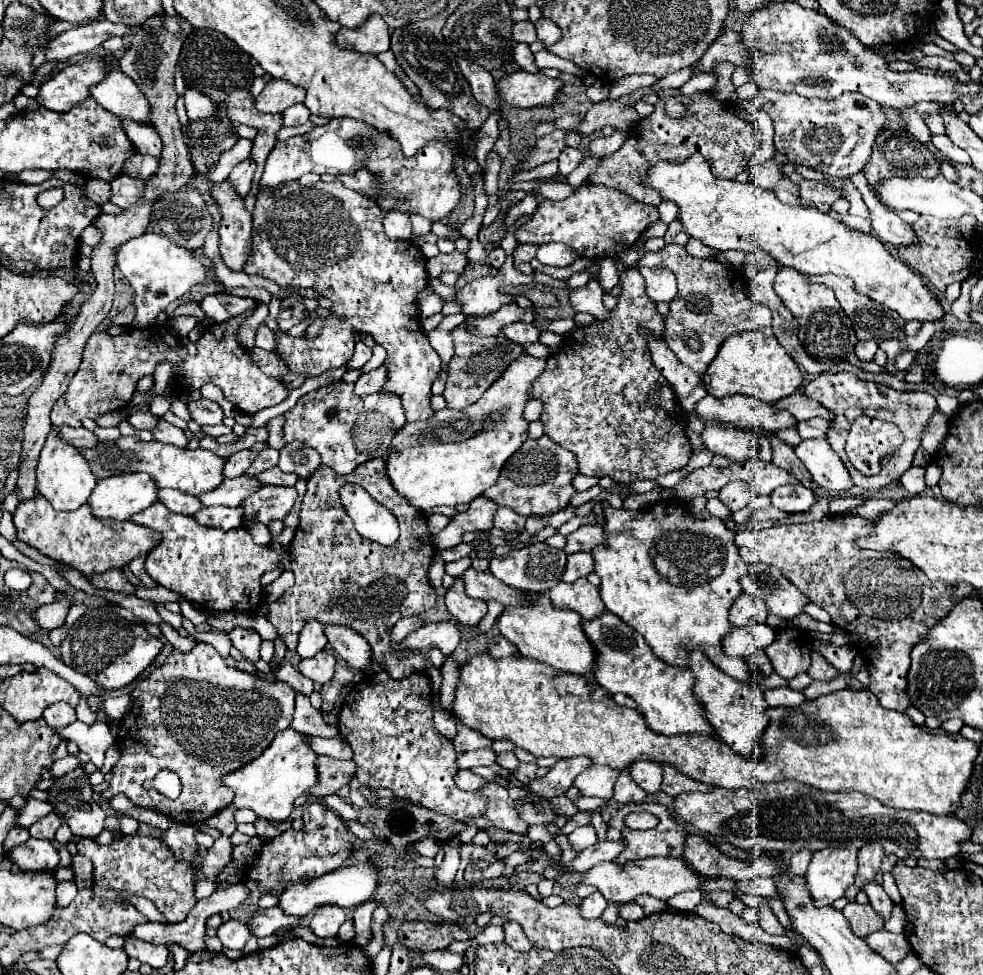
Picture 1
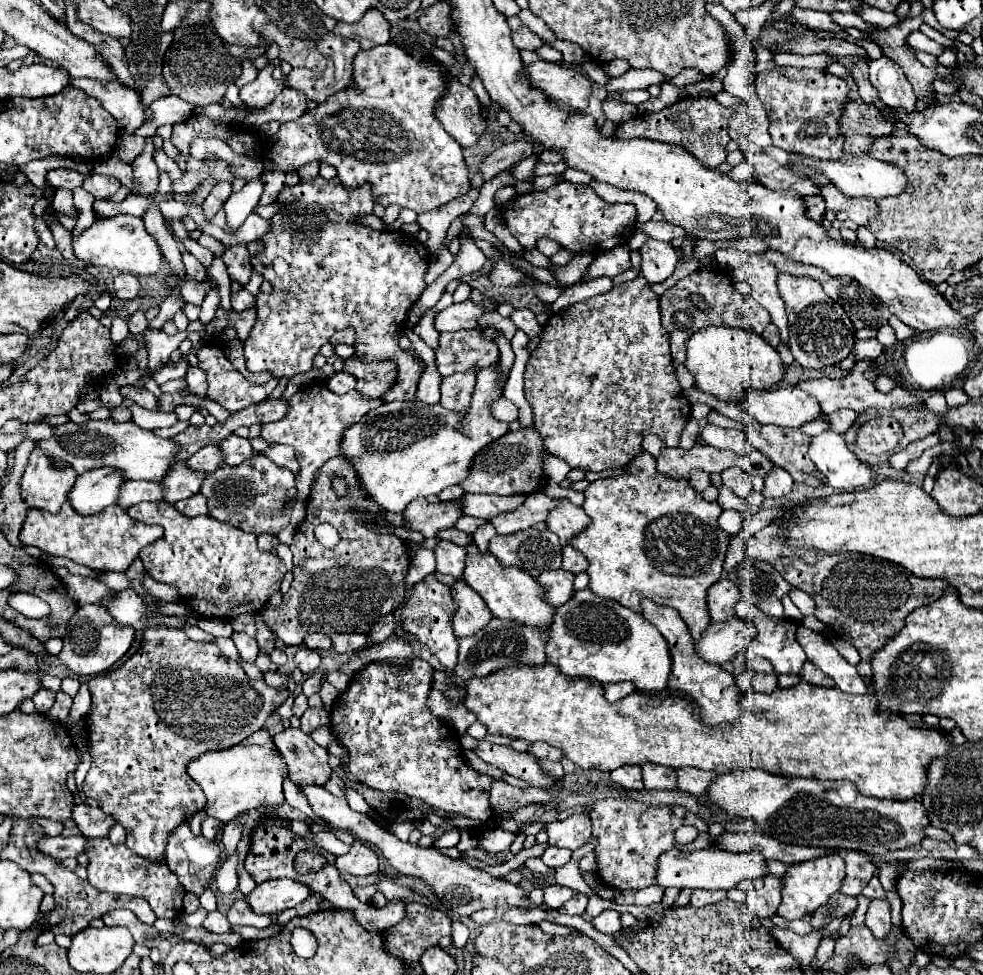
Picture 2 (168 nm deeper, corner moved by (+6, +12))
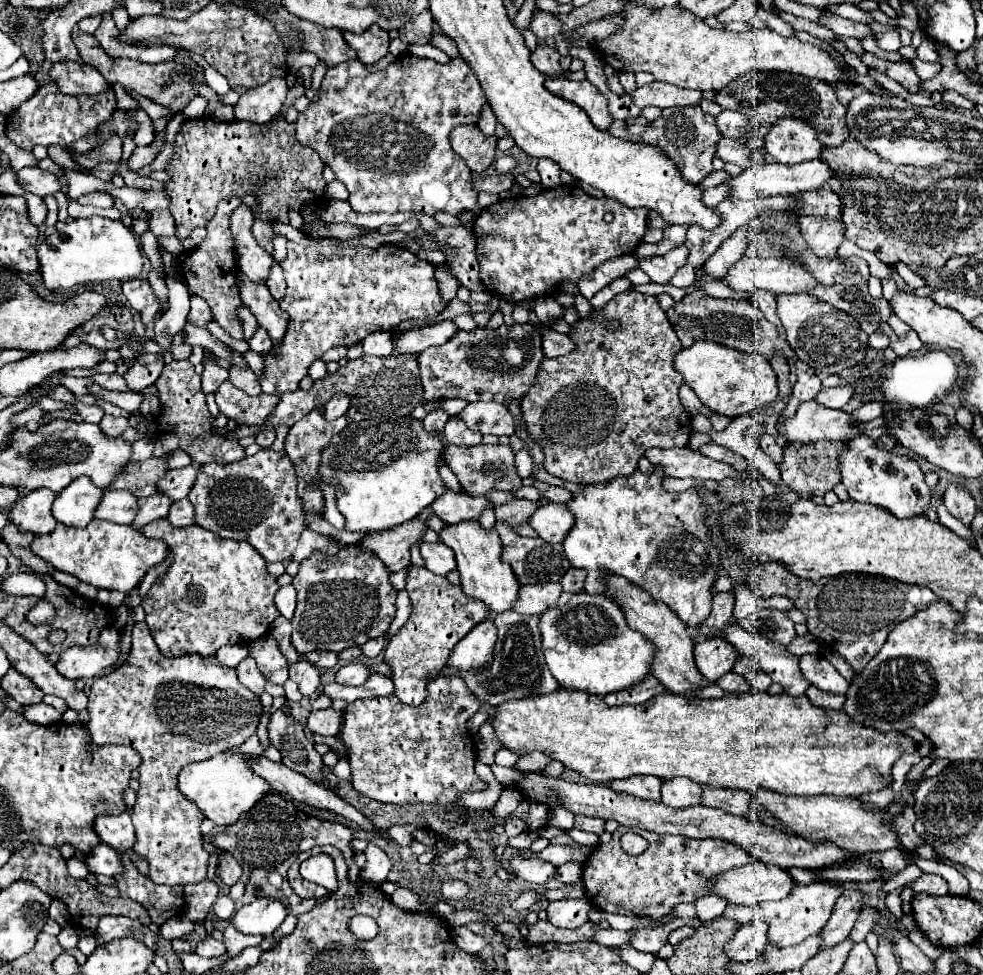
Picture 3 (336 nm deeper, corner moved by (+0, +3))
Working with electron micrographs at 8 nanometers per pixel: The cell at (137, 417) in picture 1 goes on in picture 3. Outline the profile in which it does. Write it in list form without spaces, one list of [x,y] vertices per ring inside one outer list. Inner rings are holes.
[[[104,416],[100,422],[100,430],[106,436],[120,436],[128,428],[128,420],[124,416]]]

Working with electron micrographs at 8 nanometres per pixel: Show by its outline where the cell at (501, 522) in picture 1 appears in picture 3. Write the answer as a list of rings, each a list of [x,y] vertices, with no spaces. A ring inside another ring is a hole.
[[[446,488],[442,492],[442,496],[436,498],[436,504],[432,504],[432,510],[444,522],[456,524],[462,520],[478,520],[480,512],[486,508],[486,504],[488,504],[486,496],[470,496],[470,494],[454,492],[454,490]]]

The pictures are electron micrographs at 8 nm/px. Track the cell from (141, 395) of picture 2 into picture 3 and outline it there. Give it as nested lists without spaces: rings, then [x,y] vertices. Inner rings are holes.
[[[98,384],[88,386],[88,390],[90,390],[92,396],[102,398],[102,400],[106,400],[110,404],[116,404],[118,408],[128,410],[128,412],[136,412],[140,408],[140,404],[142,404],[142,394],[136,394],[136,392],[130,392],[130,390],[126,390],[126,392],[110,392],[110,390],[106,390],[106,388],[98,386]]]

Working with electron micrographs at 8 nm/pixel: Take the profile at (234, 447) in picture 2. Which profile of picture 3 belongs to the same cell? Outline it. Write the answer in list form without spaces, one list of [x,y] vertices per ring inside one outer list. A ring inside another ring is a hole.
[[[178,360],[172,364],[166,364],[162,376],[156,382],[158,394],[160,394],[160,414],[156,416],[156,422],[162,432],[176,434],[180,440],[180,448],[190,454],[192,460],[198,464],[206,462],[236,462],[244,458],[244,448],[228,440],[222,434],[214,432],[214,416],[206,408],[206,394],[202,394],[200,376],[194,372],[194,366],[188,360]]]

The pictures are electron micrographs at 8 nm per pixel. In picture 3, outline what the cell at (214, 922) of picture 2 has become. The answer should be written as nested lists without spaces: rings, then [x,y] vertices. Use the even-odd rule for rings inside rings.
[[[204,938],[198,946],[196,946],[196,954],[198,956],[204,956],[204,958],[216,958],[216,956],[222,956],[226,952],[224,944],[214,940],[214,938]]]

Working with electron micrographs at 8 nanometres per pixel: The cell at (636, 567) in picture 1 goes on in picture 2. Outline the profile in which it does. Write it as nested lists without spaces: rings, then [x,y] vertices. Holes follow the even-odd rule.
[[[650,453],[638,455],[630,465],[628,473],[622,477],[602,477],[588,485],[584,491],[584,511],[590,515],[592,523],[586,531],[576,535],[570,545],[574,545],[590,561],[590,589],[592,593],[618,601],[620,605],[642,615],[640,601],[650,599],[656,605],[674,607],[686,621],[694,641],[700,641],[706,625],[710,623],[708,613],[708,587],[720,581],[724,573],[724,559],[728,551],[730,535],[718,527],[718,517],[722,513],[720,505],[706,501],[700,493],[692,489],[688,481],[670,479],[656,471],[656,461]]]

